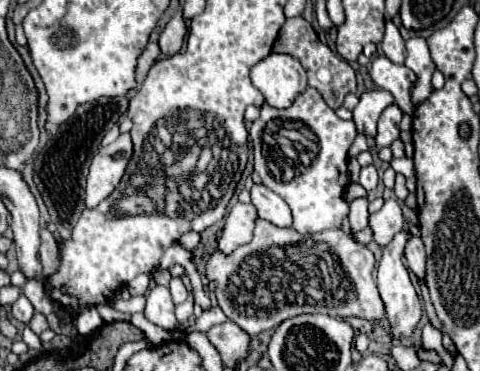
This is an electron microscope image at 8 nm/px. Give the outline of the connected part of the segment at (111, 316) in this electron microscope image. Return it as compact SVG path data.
M96 304L98 314L104 318L104 322L116 322L116 320L130 320L130 314L122 314L118 310L114 310L110 304Z

